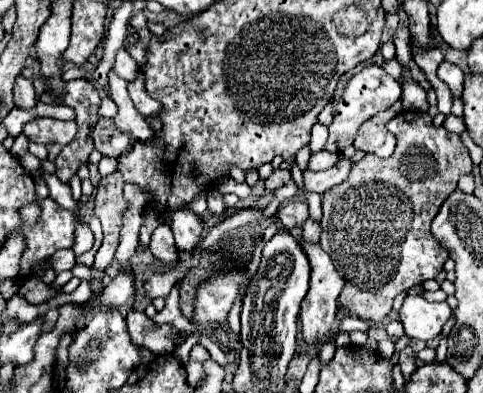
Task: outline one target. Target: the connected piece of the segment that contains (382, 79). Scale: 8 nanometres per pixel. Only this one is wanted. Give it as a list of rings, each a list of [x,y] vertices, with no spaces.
[[[376,64],[364,66],[360,72],[356,72],[348,80],[348,84],[344,88],[344,94],[342,94],[340,102],[336,104],[336,108],[334,108],[334,120],[328,126],[330,136],[328,136],[326,144],[324,144],[324,150],[342,152],[342,148],[346,148],[346,146],[350,146],[354,142],[354,136],[356,136],[356,130],[360,128],[360,124],[364,124],[364,120],[372,118],[376,112],[388,110],[394,102],[398,102],[400,94],[402,94],[402,88],[400,88],[398,80],[394,80],[390,74],[386,74]]]

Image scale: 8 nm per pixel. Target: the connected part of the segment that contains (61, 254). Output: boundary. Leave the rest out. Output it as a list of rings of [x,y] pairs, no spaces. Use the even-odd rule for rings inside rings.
[[[71,248],[61,249],[52,256],[52,266],[56,272],[62,272],[62,270],[72,270],[72,266],[76,264],[76,256]]]

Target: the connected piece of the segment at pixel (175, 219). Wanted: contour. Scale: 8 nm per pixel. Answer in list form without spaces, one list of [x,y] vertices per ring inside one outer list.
[[[188,208],[170,210],[170,212],[164,214],[164,218],[166,218],[166,224],[172,228],[172,234],[174,234],[174,240],[176,240],[176,248],[180,252],[194,250],[194,246],[200,240],[200,232],[202,232],[200,218]]]

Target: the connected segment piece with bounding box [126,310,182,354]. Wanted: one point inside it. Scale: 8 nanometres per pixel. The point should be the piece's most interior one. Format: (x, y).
(160, 339)

